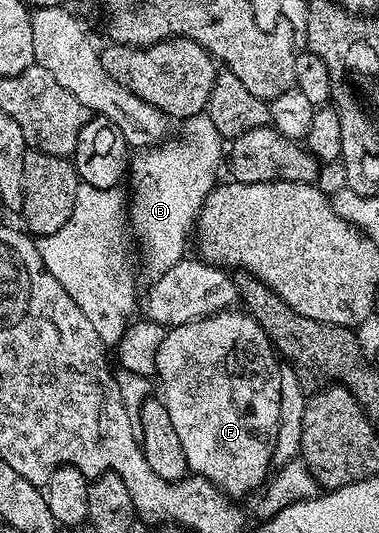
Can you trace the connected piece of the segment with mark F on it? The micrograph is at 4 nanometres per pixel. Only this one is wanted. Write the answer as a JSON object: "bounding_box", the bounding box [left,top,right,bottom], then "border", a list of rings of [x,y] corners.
{"bounding_box":[155,311,283,499],"border":[[[224,311],[199,321],[170,326],[155,352],[155,373],[163,384],[161,399],[169,411],[173,431],[177,431],[177,439],[181,439],[188,470],[194,476],[214,482],[228,497],[241,499],[245,493],[258,490],[273,469],[283,369],[267,332],[249,313],[235,312],[239,311]]]}

